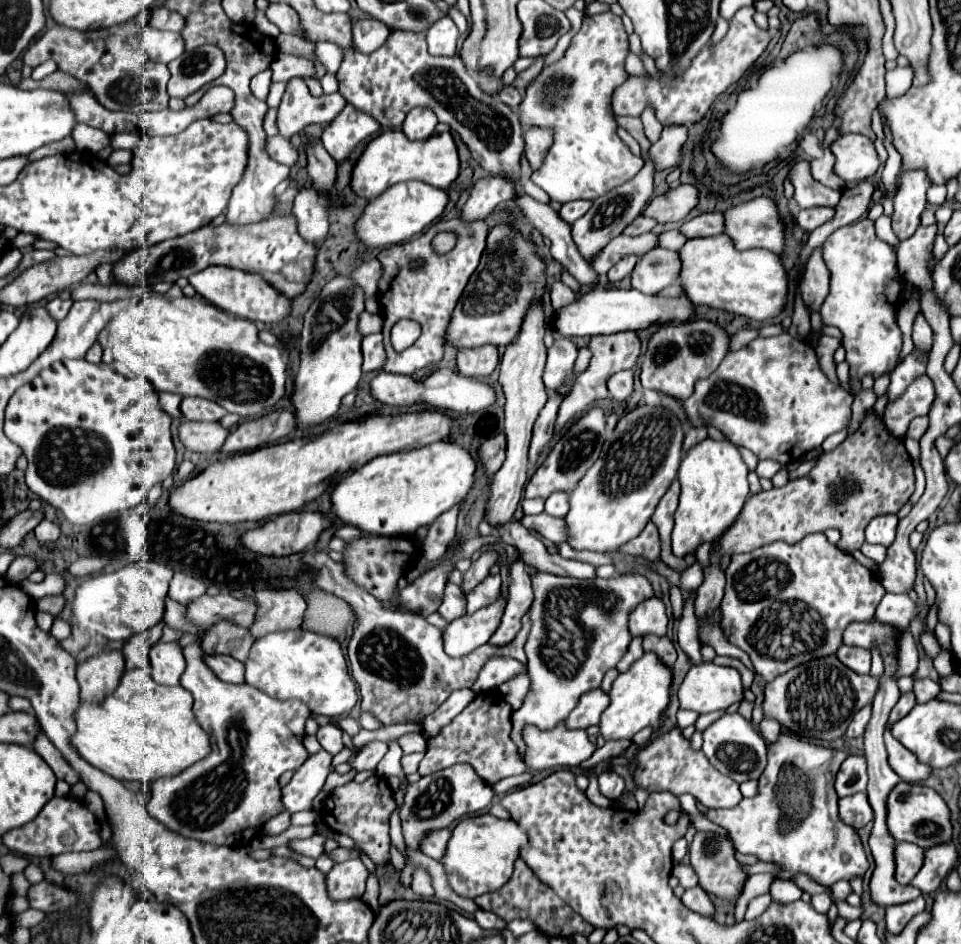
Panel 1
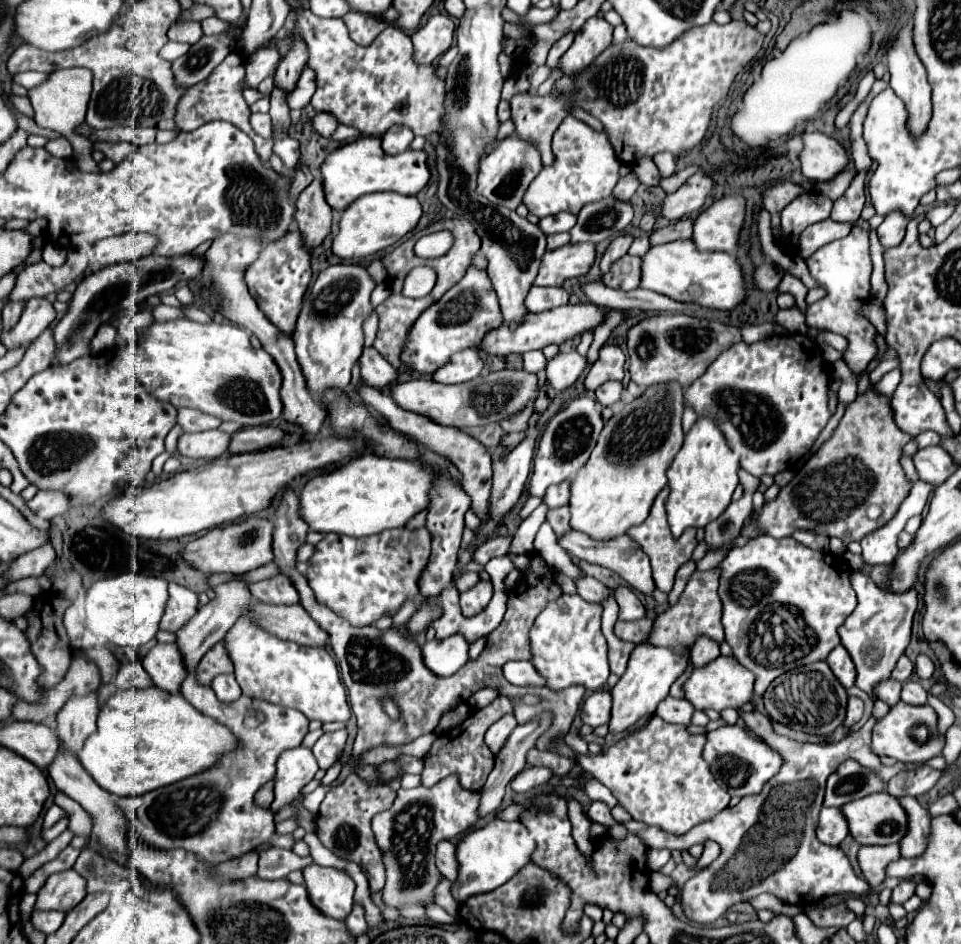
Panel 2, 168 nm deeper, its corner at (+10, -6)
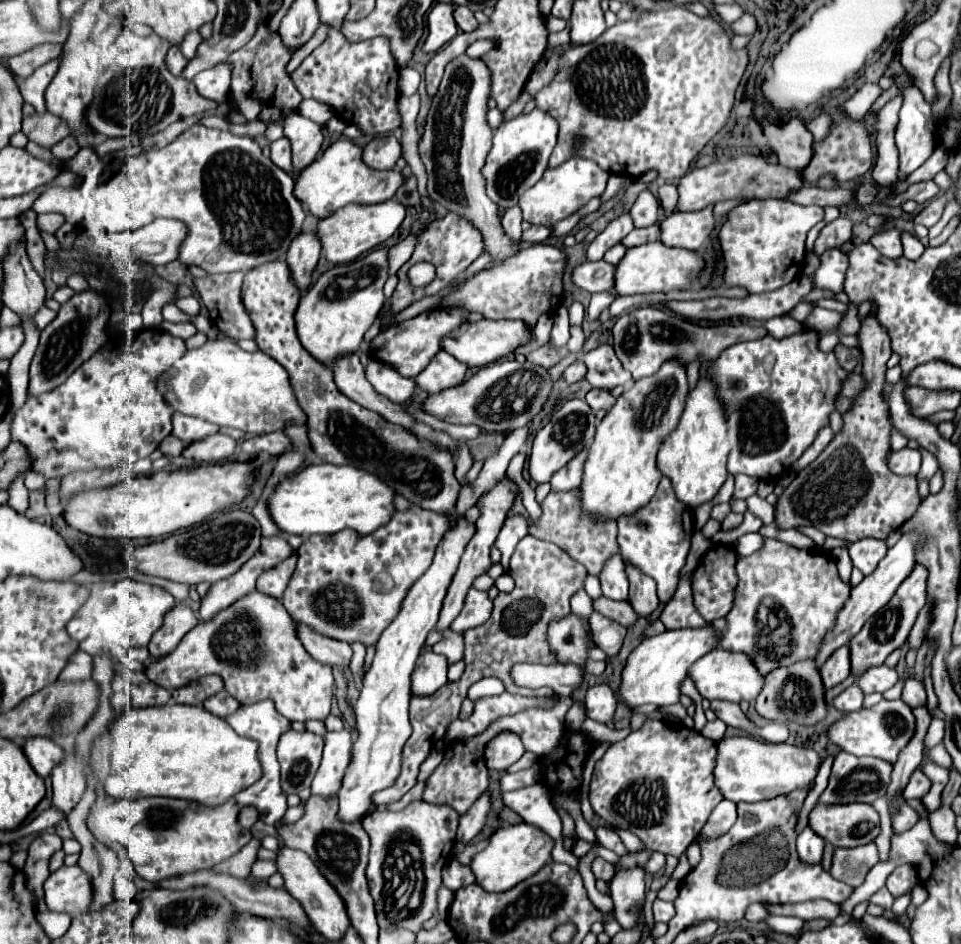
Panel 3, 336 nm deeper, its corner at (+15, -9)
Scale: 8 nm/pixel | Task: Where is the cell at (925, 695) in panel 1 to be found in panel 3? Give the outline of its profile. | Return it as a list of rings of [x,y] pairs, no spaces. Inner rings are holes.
[[[909,678],[909,680],[905,682],[901,700],[903,700],[905,704],[909,704],[911,708],[915,708],[915,706],[925,706],[925,704],[927,704],[927,694],[925,694],[923,682],[919,682],[919,680],[915,680],[915,678]]]

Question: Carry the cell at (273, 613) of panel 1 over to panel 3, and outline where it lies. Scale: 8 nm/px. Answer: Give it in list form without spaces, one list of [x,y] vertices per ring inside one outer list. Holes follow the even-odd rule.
[[[293,552],[293,556],[289,556],[285,562],[281,562],[281,566],[275,566],[273,570],[267,570],[265,574],[261,574],[261,578],[257,580],[257,590],[263,594],[269,594],[273,598],[281,598],[283,590],[287,588],[293,570],[297,564],[297,554]]]

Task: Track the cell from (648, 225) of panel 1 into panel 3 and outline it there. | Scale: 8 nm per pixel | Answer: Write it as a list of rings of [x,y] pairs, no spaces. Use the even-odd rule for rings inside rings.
[[[645,190],[639,194],[637,202],[631,208],[631,216],[633,216],[633,224],[637,228],[645,228],[649,224],[657,224],[657,212],[659,212],[659,202],[657,198]]]

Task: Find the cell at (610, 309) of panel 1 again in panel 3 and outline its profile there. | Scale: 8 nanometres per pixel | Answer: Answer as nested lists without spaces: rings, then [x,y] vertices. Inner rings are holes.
[[[479,320],[479,322],[465,322],[455,332],[443,338],[443,350],[451,356],[455,356],[459,362],[467,366],[487,366],[495,362],[497,358],[503,358],[511,354],[517,346],[527,344],[531,340],[531,332],[523,322],[517,320]]]

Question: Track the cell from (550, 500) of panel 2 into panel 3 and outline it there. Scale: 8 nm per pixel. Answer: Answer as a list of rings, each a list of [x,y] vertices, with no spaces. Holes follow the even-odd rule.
[[[581,450],[581,454],[573,456],[573,462],[569,462],[565,468],[561,468],[561,470],[557,470],[557,474],[553,474],[553,478],[551,478],[553,492],[573,490],[581,484],[581,474],[583,474],[587,454],[589,454],[587,450]]]

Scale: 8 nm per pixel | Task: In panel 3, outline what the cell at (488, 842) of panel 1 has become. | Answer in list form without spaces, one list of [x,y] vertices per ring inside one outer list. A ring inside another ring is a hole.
[[[517,824],[517,826],[503,826],[497,828],[497,832],[491,836],[491,842],[485,850],[475,854],[473,858],[473,872],[477,876],[477,884],[483,886],[487,892],[505,892],[523,882],[525,878],[531,878],[551,860],[553,850],[553,838],[545,834],[541,828],[531,824]]]

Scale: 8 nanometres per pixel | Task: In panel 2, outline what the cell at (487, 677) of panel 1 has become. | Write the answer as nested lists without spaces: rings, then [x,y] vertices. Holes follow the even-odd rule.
[[[508,661],[502,671],[512,685],[544,685],[544,679],[536,673],[530,661]]]

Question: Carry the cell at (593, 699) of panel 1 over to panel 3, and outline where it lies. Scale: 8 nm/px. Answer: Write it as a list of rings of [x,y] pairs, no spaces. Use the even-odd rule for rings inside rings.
[[[607,684],[591,686],[585,694],[585,708],[587,708],[587,718],[607,724],[609,720],[613,720],[617,708],[617,696]]]

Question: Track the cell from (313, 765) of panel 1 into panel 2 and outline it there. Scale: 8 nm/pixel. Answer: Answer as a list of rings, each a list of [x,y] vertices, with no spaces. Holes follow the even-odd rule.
[[[296,747],[296,749],[284,751],[280,755],[278,765],[280,765],[280,771],[276,773],[276,779],[274,779],[276,799],[270,805],[270,809],[274,813],[280,811],[282,807],[286,807],[288,803],[292,803],[300,795],[302,787],[308,785],[318,771],[316,759],[314,759],[312,751],[306,747]]]

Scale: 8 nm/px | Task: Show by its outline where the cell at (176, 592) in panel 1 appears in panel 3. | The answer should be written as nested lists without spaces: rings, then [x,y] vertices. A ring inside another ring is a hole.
[[[175,604],[175,608],[165,616],[163,626],[153,634],[151,642],[149,642],[149,654],[153,658],[161,658],[165,654],[169,654],[179,642],[181,638],[197,624],[197,616],[193,614],[193,610],[189,606],[183,604]]]

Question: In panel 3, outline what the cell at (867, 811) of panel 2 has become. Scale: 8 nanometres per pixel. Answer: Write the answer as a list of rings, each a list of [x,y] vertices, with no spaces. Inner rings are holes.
[[[817,804],[809,814],[809,828],[825,842],[841,848],[869,844],[879,834],[879,814],[869,804],[825,806]]]

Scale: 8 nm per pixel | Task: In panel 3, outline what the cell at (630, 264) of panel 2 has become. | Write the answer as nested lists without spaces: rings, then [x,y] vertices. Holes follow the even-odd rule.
[[[603,260],[599,262],[583,262],[581,266],[573,268],[571,282],[587,292],[605,292],[613,290],[613,274],[615,266]]]

